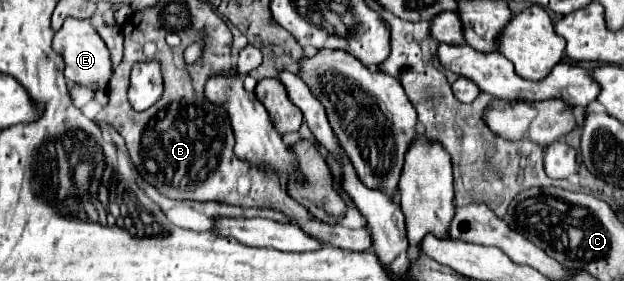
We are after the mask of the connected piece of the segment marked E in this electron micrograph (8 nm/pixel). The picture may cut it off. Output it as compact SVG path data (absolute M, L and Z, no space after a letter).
M68 17L62 25L62 29L54 35L54 43L52 49L62 55L64 59L64 77L68 81L76 81L84 87L106 87L110 77L112 77L112 61L110 61L110 53L104 45L104 41L100 39L100 35L94 31L94 27L90 25L90 21L80 21L74 17Z

